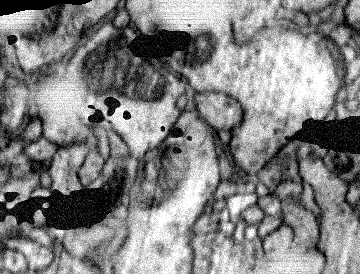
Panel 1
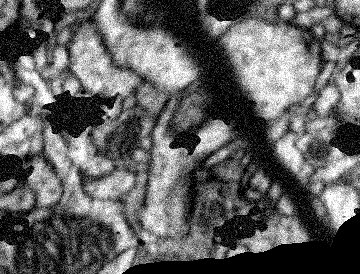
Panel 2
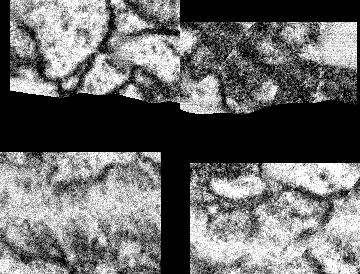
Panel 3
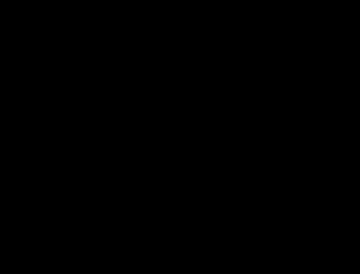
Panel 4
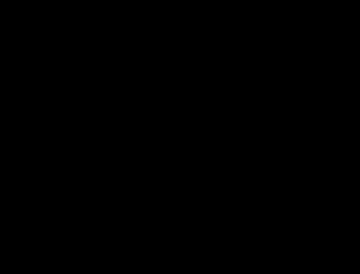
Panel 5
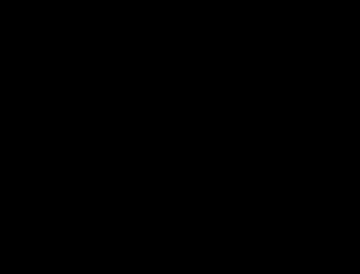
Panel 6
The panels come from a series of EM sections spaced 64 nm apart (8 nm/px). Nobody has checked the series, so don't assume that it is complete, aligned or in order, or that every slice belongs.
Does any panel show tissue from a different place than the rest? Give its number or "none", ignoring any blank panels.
3

